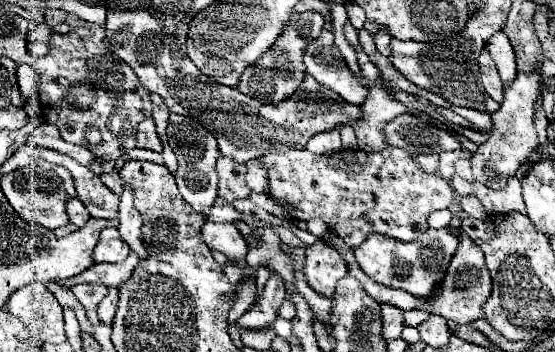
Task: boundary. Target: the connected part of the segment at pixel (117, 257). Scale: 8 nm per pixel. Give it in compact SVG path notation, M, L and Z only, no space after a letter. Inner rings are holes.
M106 227L100 233L98 245L94 247L94 260L95 263L124 261L128 251L130 249L128 249L128 245L124 245L124 239L120 237L118 229L116 227Z

